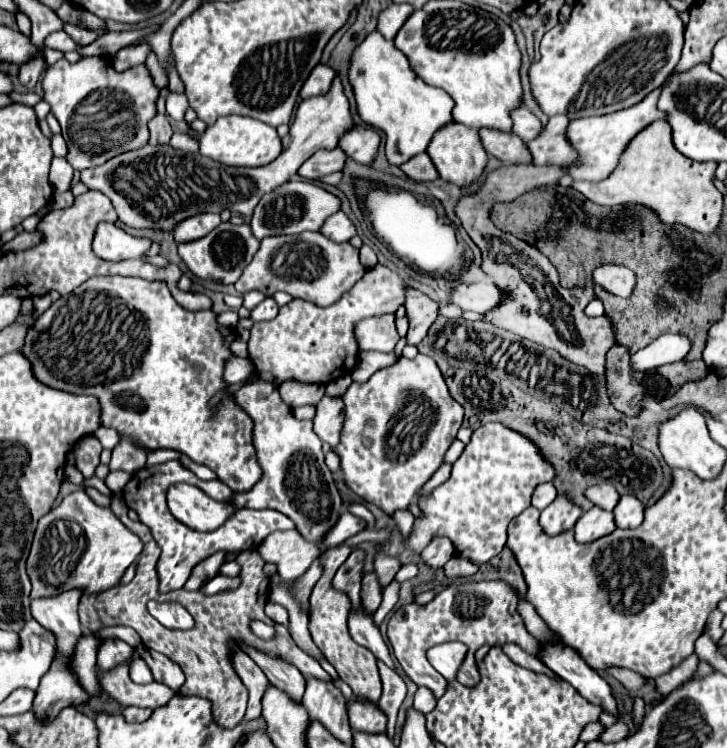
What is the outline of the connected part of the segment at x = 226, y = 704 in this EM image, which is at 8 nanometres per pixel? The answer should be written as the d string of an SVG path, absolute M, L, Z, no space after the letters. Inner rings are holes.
M119 494L111 496L111 510L121 518L121 522L135 532L141 542L143 542L143 552L137 560L137 574L135 578L125 584L125 586L115 586L111 590L105 590L101 594L83 594L79 602L79 618L81 618L81 628L89 632L97 632L105 626L129 626L141 636L141 644L149 650L157 650L177 662L181 670L185 672L185 686L181 688L183 694L193 694L211 700L213 704L213 716L215 722L223 728L233 728L243 720L245 714L245 704L247 704L247 688L239 680L235 668L233 668L233 652L231 644L247 644L253 646L255 650L261 650L263 654L277 654L285 658L289 664L295 666L295 654L301 654L301 650L289 640L289 632L285 626L273 622L271 618L265 616L263 608L269 598L269 580L263 572L265 561L261 558L257 550L245 550L240 552L235 561L241 566L241 586L233 592L221 592L215 596L207 596L201 592L187 592L187 590L177 590L169 594L159 594L157 592L157 571L156 564L159 560L159 546L151 536L151 530L143 522L133 522L127 516L127 504ZM155 598L157 602L179 602L187 606L187 612L193 616L195 626L191 630L169 630L161 626L149 612L147 612L147 600ZM249 620L263 620L275 628L275 640L263 642L259 638L251 640L253 636L245 632Z

